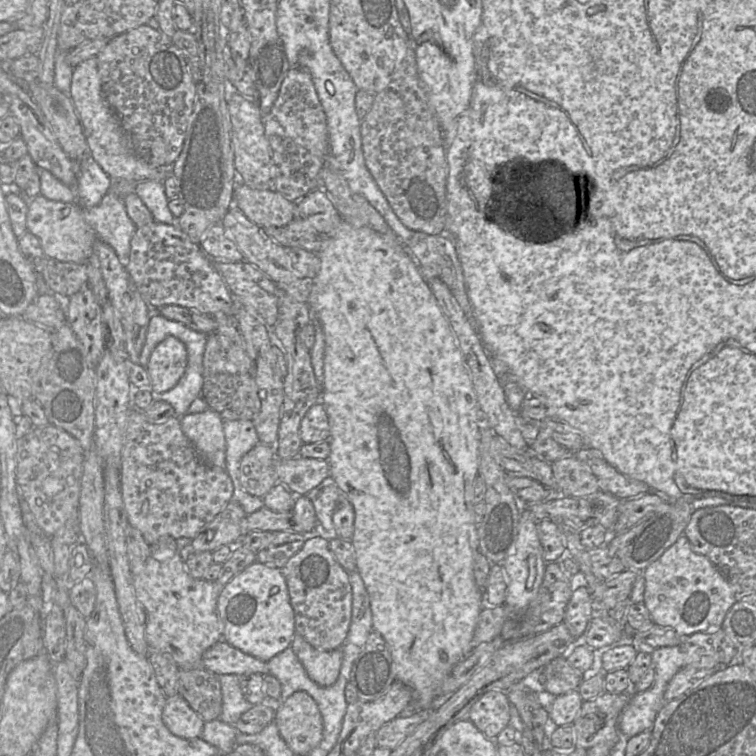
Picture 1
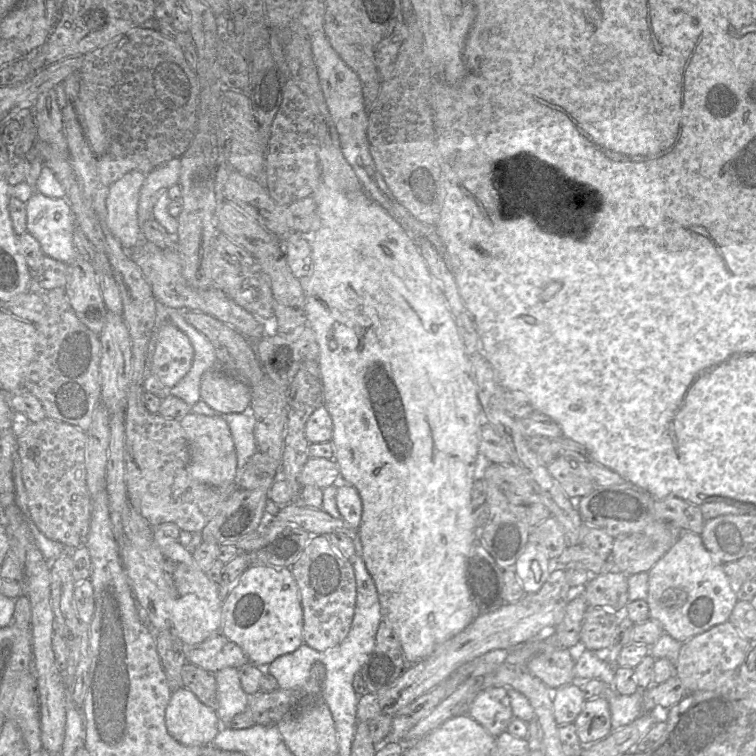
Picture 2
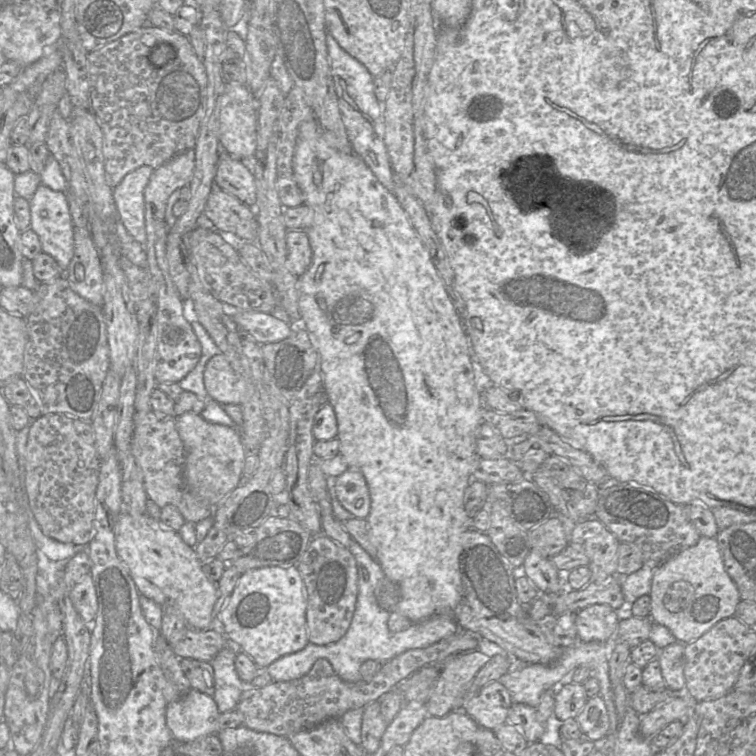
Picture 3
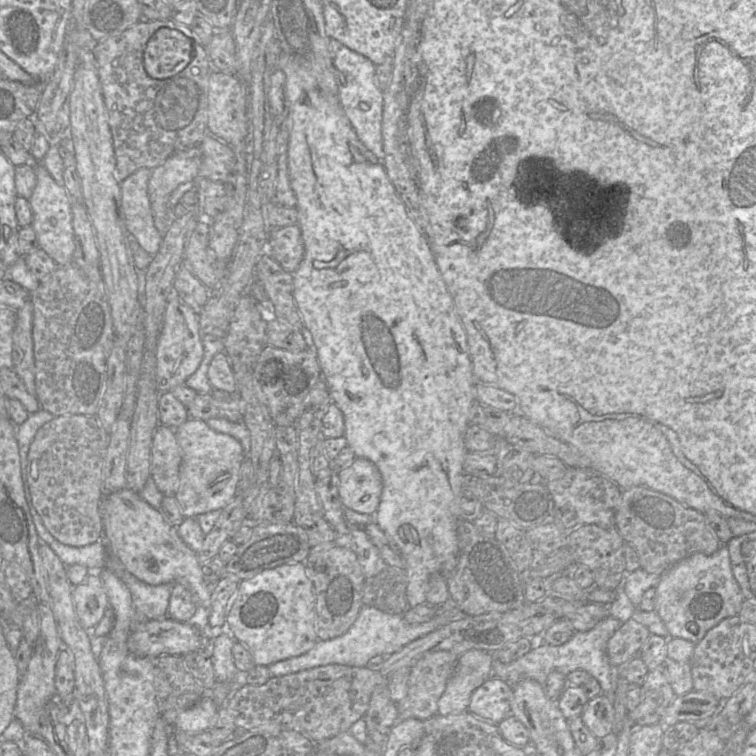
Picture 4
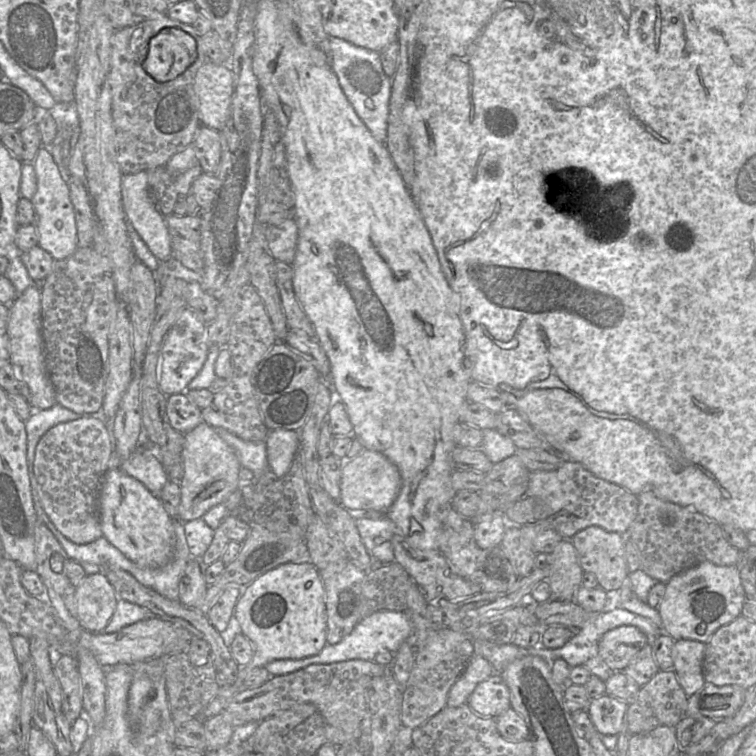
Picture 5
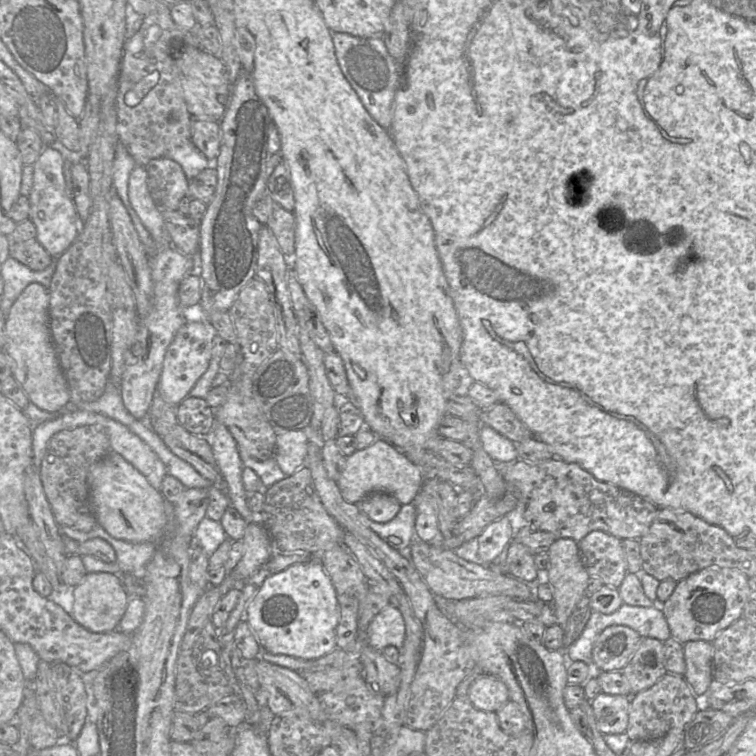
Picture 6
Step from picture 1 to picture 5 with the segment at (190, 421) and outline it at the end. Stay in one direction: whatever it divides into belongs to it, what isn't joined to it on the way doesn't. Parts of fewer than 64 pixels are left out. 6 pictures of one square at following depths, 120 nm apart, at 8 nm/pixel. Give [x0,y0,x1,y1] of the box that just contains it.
[178,422,242,522]

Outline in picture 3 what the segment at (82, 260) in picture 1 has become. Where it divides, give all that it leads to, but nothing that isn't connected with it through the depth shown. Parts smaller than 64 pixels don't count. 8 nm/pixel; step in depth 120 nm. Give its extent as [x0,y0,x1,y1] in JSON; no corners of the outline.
[29,166,153,274]

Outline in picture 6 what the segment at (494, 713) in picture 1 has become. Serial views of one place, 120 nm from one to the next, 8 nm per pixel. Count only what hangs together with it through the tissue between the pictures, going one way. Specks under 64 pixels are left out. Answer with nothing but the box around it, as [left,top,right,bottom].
[466,673,510,712]

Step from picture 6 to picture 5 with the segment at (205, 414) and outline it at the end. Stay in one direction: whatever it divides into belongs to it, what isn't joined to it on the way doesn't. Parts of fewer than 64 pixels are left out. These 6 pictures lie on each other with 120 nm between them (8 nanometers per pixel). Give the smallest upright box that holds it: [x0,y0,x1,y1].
[166,393,203,434]

